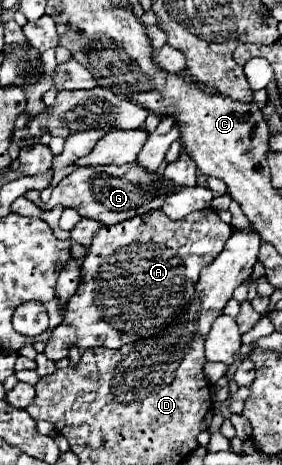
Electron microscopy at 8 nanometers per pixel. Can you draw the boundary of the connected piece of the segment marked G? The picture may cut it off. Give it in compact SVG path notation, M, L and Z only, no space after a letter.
M137 161L133 163L125 163L121 167L117 165L103 165L103 167L79 167L75 169L71 175L67 175L51 193L51 199L45 203L45 207L53 209L55 205L63 205L63 207L73 207L81 217L85 219L95 219L103 225L115 225L121 221L127 221L131 217L137 215L145 215L147 211L155 211L161 209L161 203L165 199L165 195L169 195L169 191L179 191L181 187L169 183L169 179L157 179L157 173L149 175L149 171L141 171L141 165Z

